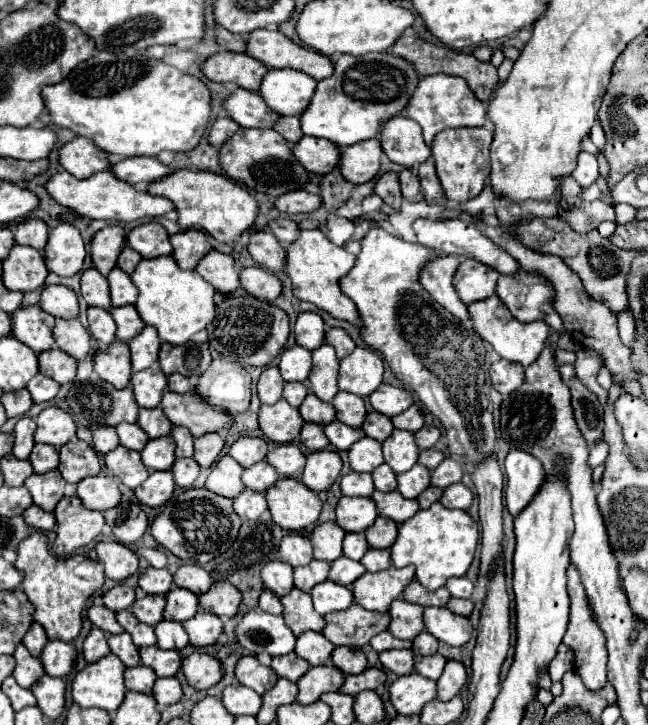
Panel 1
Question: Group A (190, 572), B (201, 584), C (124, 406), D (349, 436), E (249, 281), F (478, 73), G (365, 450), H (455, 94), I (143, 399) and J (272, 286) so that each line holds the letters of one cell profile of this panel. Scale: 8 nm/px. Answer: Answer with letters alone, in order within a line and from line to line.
A B
C
D
E J
F
G
H
I

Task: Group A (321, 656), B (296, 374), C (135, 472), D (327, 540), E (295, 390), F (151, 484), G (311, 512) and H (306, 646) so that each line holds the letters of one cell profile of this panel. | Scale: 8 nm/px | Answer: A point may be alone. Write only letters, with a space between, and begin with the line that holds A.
A H
B
C
D
E
F
G

